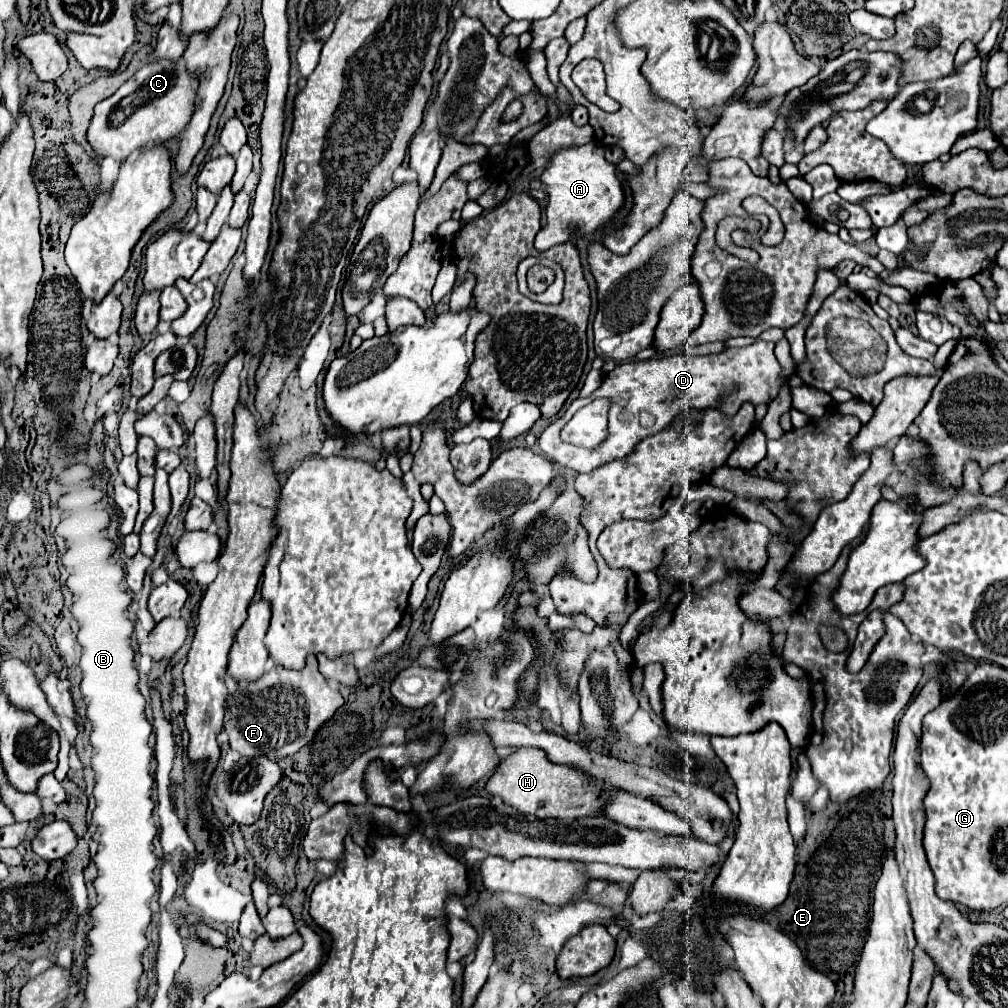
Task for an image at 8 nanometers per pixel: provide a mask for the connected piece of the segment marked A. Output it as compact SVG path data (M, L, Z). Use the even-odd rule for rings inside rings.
M598 142L560 148L548 158L548 166L542 172L540 180L548 194L548 206L546 206L548 224L538 232L534 242L536 250L540 252L556 244L568 242L572 234L590 236L600 226L610 222L624 202L624 192L620 186L616 166L612 166L604 158L604 148Z

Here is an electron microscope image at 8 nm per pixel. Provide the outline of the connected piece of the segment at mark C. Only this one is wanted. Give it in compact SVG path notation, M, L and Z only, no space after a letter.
M164 22L158 32L158 44L154 48L156 62L148 62L146 66L142 66L140 72L136 72L136 76L124 82L114 96L96 104L96 112L88 128L88 142L92 144L92 148L96 148L100 156L130 160L138 154L142 146L156 140L170 140L186 128L194 112L196 88L200 78L200 74L190 72L182 60L186 44L188 40L180 32L180 28L172 28Z

